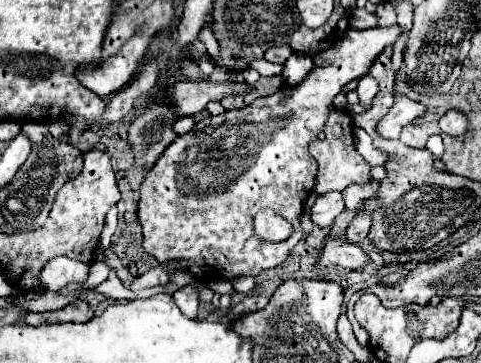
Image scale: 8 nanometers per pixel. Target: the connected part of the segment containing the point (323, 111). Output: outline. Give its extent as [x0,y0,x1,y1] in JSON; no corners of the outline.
[139,25,405,279]

